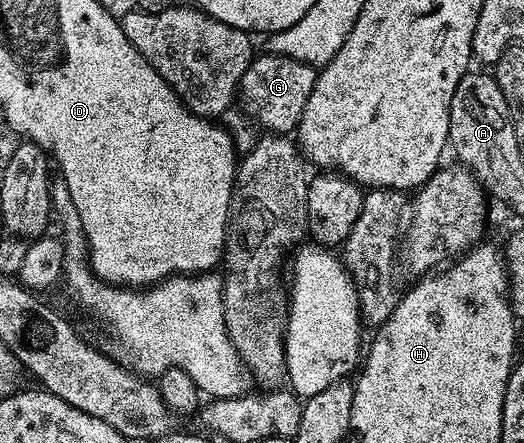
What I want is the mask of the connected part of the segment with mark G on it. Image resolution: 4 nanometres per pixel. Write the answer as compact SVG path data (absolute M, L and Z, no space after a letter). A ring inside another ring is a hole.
M256 55L245 70L239 83L238 103L260 129L271 134L294 133L301 122L301 114L305 114L309 94L313 94L316 65L302 64L284 56L262 55Z

